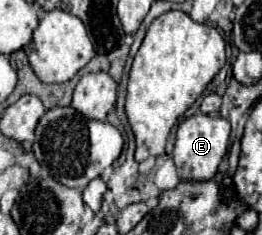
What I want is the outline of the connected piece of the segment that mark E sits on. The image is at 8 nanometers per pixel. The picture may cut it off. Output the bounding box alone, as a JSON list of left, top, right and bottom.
[173,113,231,181]

